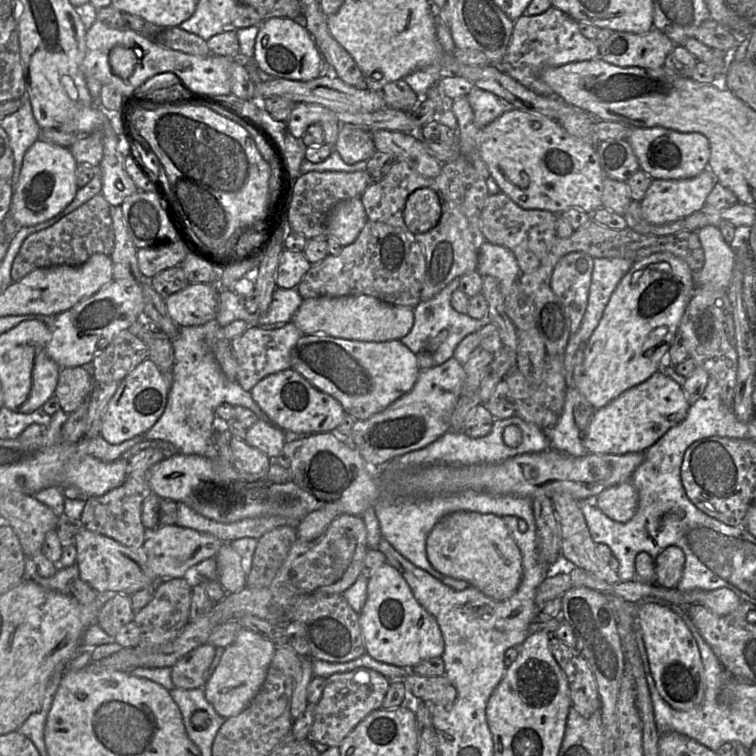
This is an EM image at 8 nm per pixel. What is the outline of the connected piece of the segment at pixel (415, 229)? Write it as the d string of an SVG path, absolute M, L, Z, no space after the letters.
M420 188L408 196L403 220L412 233L423 234L438 225L441 214L441 204L436 192L429 188Z

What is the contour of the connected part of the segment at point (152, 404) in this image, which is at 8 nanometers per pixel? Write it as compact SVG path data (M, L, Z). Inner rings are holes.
M146 359L119 383L103 412L100 435L110 444L120 444L145 434L164 412L168 394L168 382L162 372L151 360Z

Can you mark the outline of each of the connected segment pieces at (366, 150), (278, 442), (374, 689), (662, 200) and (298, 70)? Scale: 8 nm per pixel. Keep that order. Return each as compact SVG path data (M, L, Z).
M340 124L333 150L338 152L347 164L368 161L376 152L371 132L353 124Z
M258 420L247 430L245 442L270 459L278 459L282 456L287 441L283 430L272 423Z
M365 667L342 673L334 673L326 679L326 685L316 704L314 721L307 740L328 747L340 747L343 739L371 712L382 708L390 680L383 674Z
M707 170L690 179L654 179L640 202L642 214L648 222L655 225L669 224L688 217L705 207L706 199L715 184L716 178Z
M272 17L264 20L256 37L253 59L272 77L310 81L322 75L322 55L306 27L295 19Z

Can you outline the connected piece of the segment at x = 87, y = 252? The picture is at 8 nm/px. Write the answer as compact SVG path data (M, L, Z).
M99 193L64 216L53 226L29 235L14 259L11 269L13 283L19 282L29 273L39 268L80 266L94 254L111 256L115 244L115 235L110 207L102 193Z

